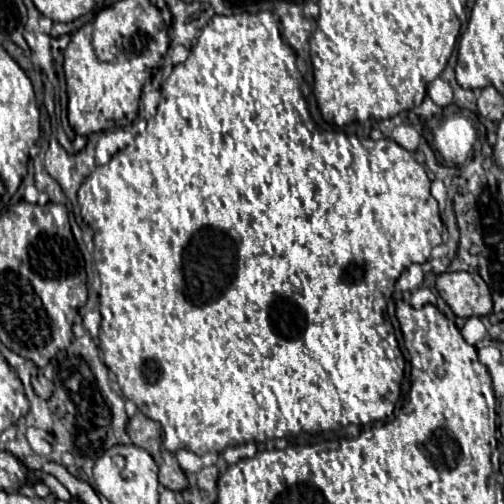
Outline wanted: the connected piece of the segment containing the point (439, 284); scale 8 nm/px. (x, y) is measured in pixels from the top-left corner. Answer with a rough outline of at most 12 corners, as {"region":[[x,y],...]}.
{"region":[[444,272],[436,290],[456,316],[486,316],[490,288],[478,272]]}

